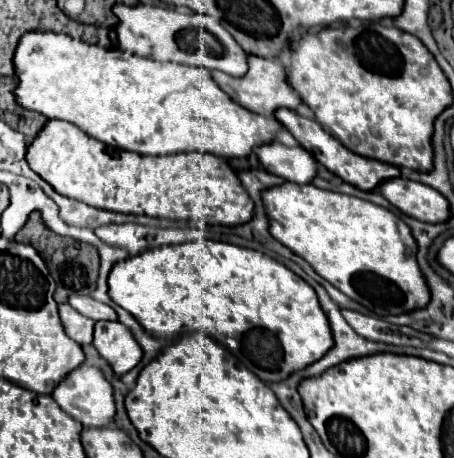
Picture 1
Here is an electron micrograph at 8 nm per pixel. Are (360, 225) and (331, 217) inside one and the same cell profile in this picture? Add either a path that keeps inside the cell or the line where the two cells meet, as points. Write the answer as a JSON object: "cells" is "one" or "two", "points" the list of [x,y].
{"cells":"one","points":[[349,222]]}

